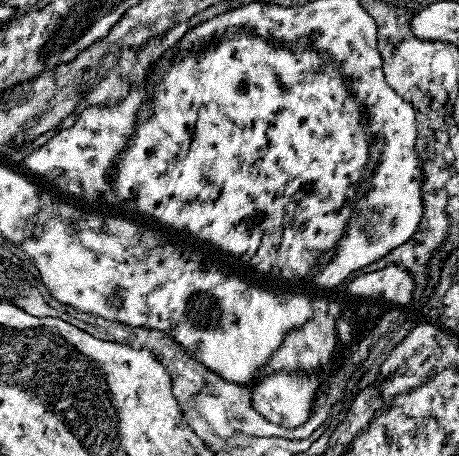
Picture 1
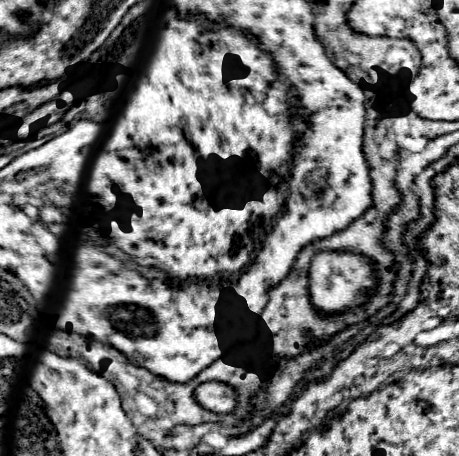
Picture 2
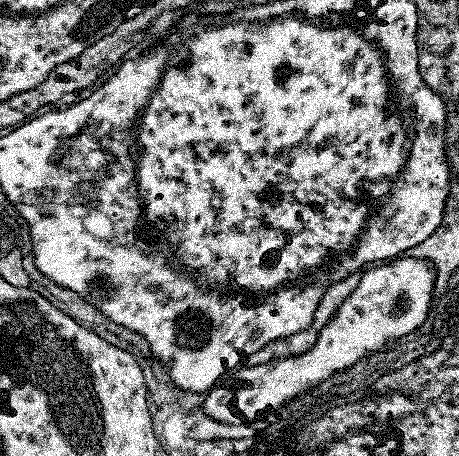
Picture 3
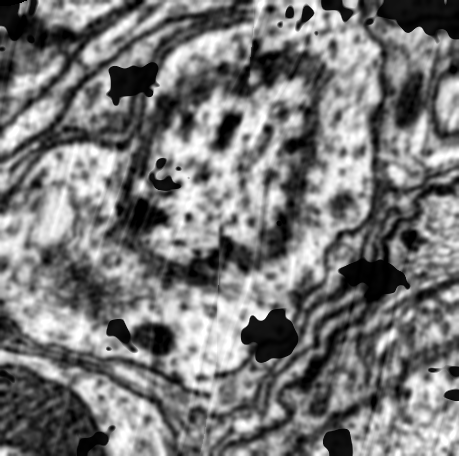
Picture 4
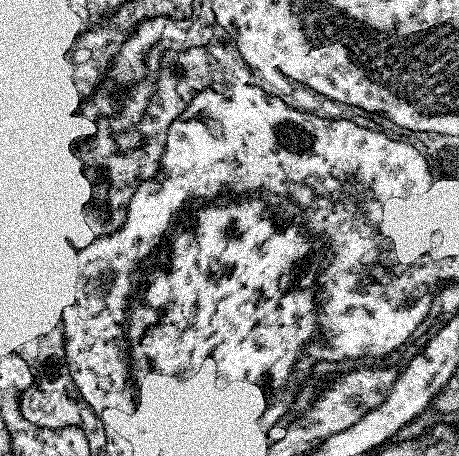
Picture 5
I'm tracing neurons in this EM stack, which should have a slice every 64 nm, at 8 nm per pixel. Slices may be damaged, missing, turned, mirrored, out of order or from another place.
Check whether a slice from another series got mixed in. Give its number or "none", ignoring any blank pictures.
none

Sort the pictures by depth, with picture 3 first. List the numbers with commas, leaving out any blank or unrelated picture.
3, 1, 2, 5, 4

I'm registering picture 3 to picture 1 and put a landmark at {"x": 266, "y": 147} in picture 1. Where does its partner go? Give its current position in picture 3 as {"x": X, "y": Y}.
{"x": 284, "y": 132}

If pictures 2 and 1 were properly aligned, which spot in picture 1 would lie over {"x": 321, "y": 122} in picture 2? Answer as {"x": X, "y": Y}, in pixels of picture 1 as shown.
{"x": 378, "y": 150}

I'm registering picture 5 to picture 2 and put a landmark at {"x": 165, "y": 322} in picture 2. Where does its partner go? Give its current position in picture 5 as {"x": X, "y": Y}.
{"x": 267, "y": 137}

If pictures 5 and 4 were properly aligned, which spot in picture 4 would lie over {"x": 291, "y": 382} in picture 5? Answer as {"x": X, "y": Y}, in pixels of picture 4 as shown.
{"x": 142, "y": 116}

